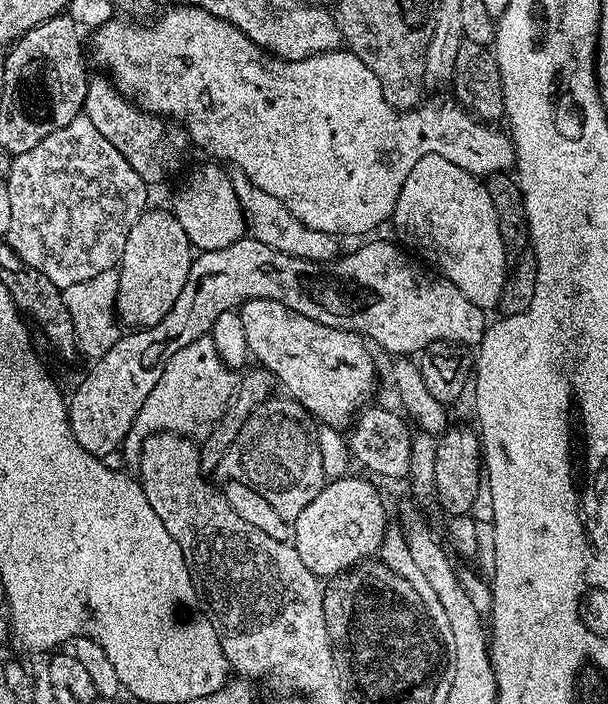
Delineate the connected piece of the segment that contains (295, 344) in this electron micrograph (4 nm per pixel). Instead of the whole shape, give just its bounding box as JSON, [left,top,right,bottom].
[238,300,376,429]

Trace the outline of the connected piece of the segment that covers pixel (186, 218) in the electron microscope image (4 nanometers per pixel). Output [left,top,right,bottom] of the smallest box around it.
[170,163,246,252]

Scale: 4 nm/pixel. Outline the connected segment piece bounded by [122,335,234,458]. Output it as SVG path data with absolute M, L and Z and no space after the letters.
M211 335L190 342L190 346L182 346L182 350L178 350L178 354L166 362L162 378L158 378L142 410L138 410L138 418L134 418L134 426L124 439L122 452L132 458L139 457L145 438L156 432L171 432L185 438L196 438L196 435L199 437L207 433L219 423L224 411L232 403L232 376L233 369L228 368L222 358L218 358L218 350L214 350Z

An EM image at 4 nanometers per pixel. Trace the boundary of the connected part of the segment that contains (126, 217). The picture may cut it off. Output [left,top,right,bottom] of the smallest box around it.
[4,114,150,290]

